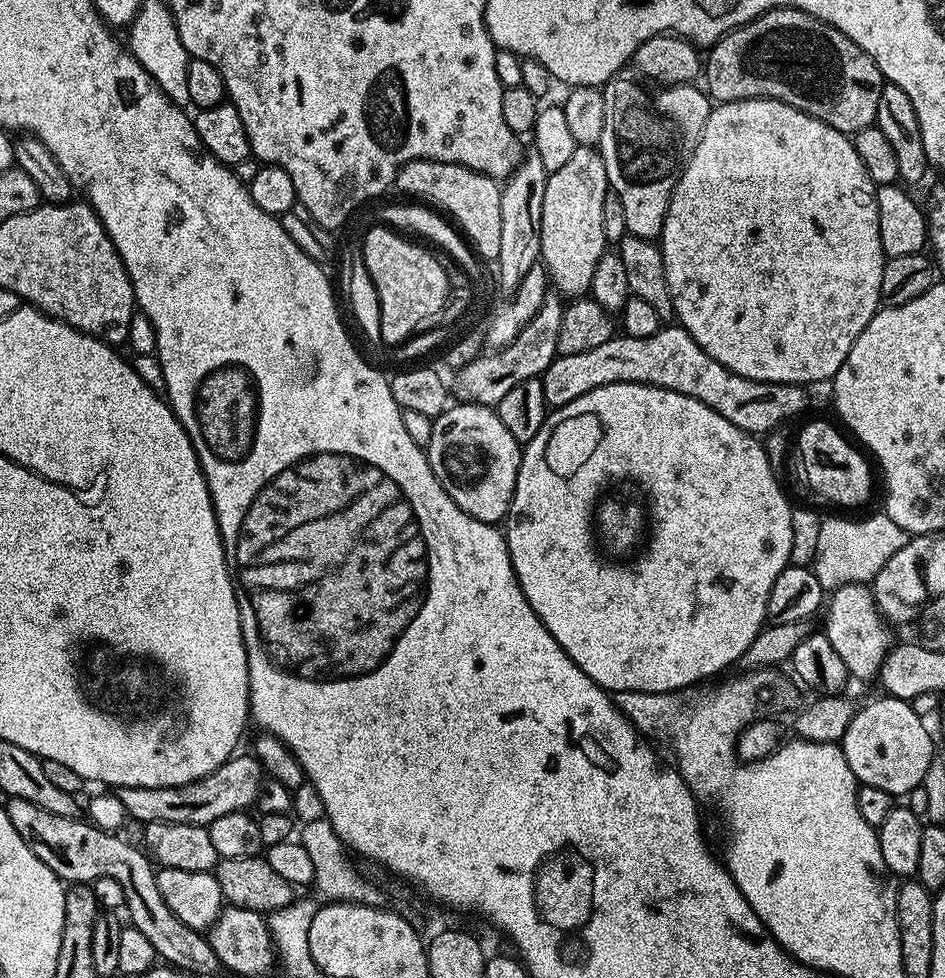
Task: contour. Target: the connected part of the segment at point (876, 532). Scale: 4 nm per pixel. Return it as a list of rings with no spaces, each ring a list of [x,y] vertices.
[[[884,512],[856,522],[823,517],[819,530],[819,551],[814,562],[819,584],[825,591],[833,592],[851,584],[869,583],[907,541],[907,533]]]

